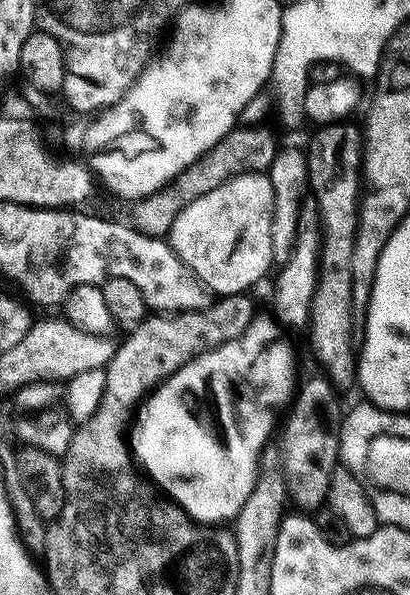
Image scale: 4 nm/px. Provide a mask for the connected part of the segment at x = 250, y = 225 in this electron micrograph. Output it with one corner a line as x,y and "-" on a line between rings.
269,174
237,175
220,189
204,193
192,201
172,225
168,242
184,265
215,296
240,295
249,292
253,283
266,275
274,263
272,253
272,217
274,190

